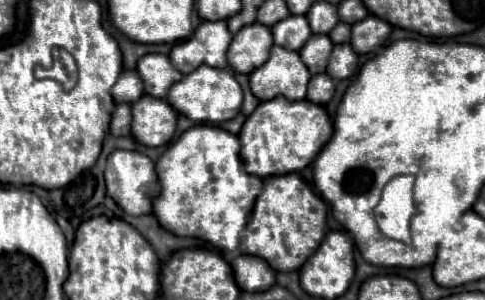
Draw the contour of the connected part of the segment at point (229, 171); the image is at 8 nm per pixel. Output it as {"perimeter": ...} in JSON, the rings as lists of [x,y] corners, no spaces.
{"perimeter":[[[194,126],[186,130],[156,162],[160,196],[154,198],[158,224],[188,238],[200,238],[218,250],[238,248],[248,222],[254,198],[262,192],[262,178],[244,170],[240,160],[240,140],[218,126]]]}

